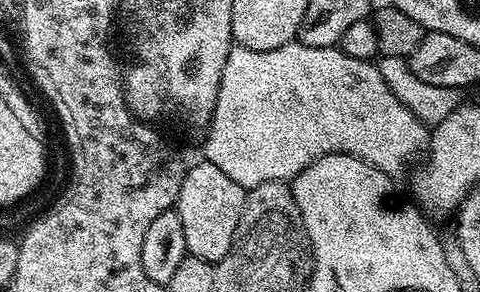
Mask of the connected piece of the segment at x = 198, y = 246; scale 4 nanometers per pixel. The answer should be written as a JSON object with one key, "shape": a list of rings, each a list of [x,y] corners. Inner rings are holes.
{"shape":[[[199,160],[195,166],[191,165],[187,169],[176,203],[180,224],[184,227],[187,254],[215,264],[228,256],[232,240],[236,236],[236,228],[240,224],[240,216],[244,212],[246,191],[247,187],[224,176],[224,172],[220,172],[220,168],[216,168],[216,164],[211,162]]]}

